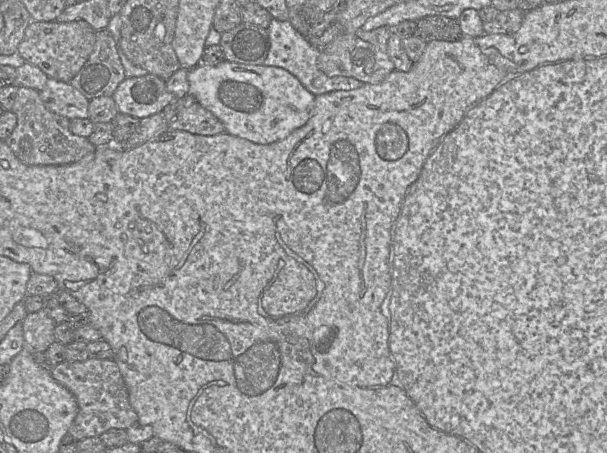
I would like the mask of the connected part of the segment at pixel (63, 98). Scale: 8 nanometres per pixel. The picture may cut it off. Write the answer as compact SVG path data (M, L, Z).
M48 78L39 94L45 107L58 115L69 120L89 118L90 100L70 83Z

